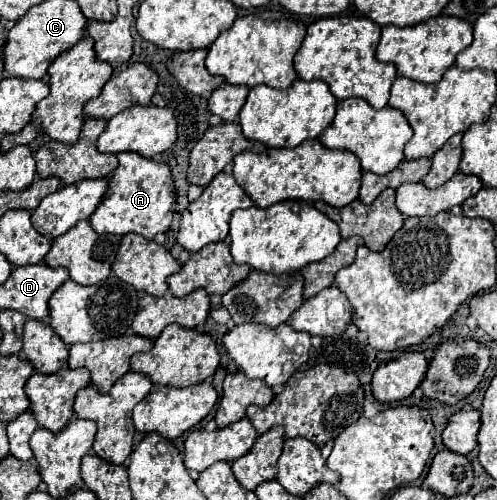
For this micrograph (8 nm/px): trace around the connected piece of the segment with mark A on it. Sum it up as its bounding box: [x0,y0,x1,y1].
[89,152,175,240]

